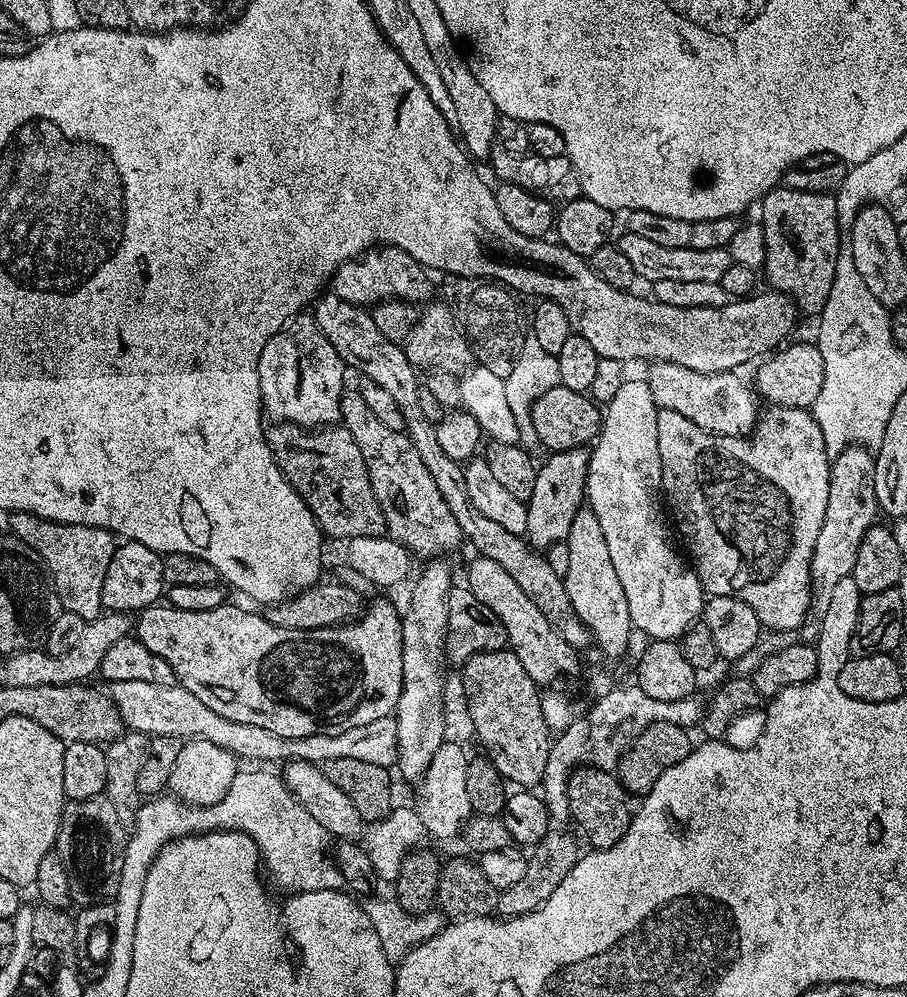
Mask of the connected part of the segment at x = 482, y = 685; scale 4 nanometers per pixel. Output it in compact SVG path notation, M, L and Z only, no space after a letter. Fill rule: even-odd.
M510 650L479 652L462 666L468 716L480 739L483 755L509 785L528 790L539 785L550 757L553 733L542 714L541 689L526 674L522 662Z

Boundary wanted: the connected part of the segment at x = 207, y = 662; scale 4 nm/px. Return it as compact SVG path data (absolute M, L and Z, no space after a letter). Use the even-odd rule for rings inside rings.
M376 600L367 608L368 605L359 615L343 624L335 624L333 628L315 628L307 632L306 630L286 630L282 626L274 626L259 611L247 612L246 609L239 608L238 605L231 604L231 602L222 603L214 610L194 610L193 612L178 610L177 608L165 606L163 603L157 602L150 608L143 608L135 617L134 635L136 639L142 642L142 646L146 646L146 650L158 654L158 658L166 658L166 662L170 662L170 670L176 675L176 683L186 690L190 690L190 694L194 694L194 698L199 698L204 705L210 706L210 710L214 710L214 714L222 714L222 718L230 718L230 722L246 722L250 726L262 726L262 730L270 730L270 734L278 734L282 738L306 738L310 734L334 734L342 730L350 730L354 726L366 726L366 722L374 722L378 718L392 716L396 711L396 703L402 694L402 622L400 621L402 612L399 607L395 608L388 600Z

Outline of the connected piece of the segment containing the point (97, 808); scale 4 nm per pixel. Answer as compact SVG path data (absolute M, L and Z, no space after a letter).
M101 794L85 800L65 803L55 847L64 861L70 878L72 904L85 908L111 901L118 890L122 874L124 848L128 845L129 829L124 828L125 817L114 810L114 802Z

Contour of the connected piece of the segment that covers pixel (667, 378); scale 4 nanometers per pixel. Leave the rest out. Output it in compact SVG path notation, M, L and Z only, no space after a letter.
M661 360L649 363L647 368L646 379L650 386L650 394L654 394L657 409L675 410L676 413L682 414L682 418L690 418L694 426L702 426L702 430L719 436L748 436L756 427L757 397L749 381L747 384L740 377L739 371L699 372Z

